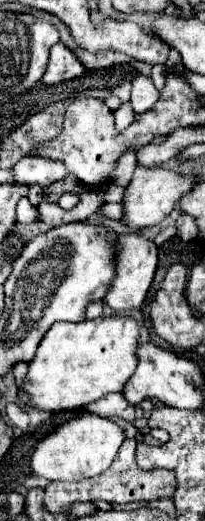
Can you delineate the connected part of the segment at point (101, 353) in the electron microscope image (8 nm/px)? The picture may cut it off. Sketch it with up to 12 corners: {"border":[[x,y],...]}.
{"border":[[132,316],[58,322],[22,382],[30,406],[84,408],[122,392]]}

